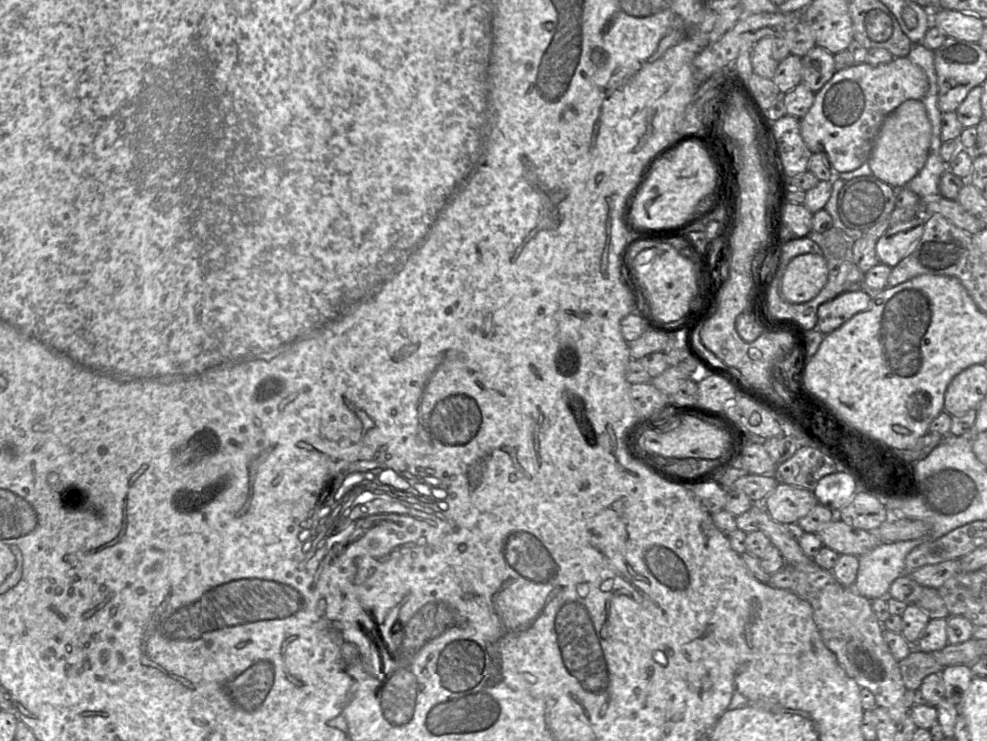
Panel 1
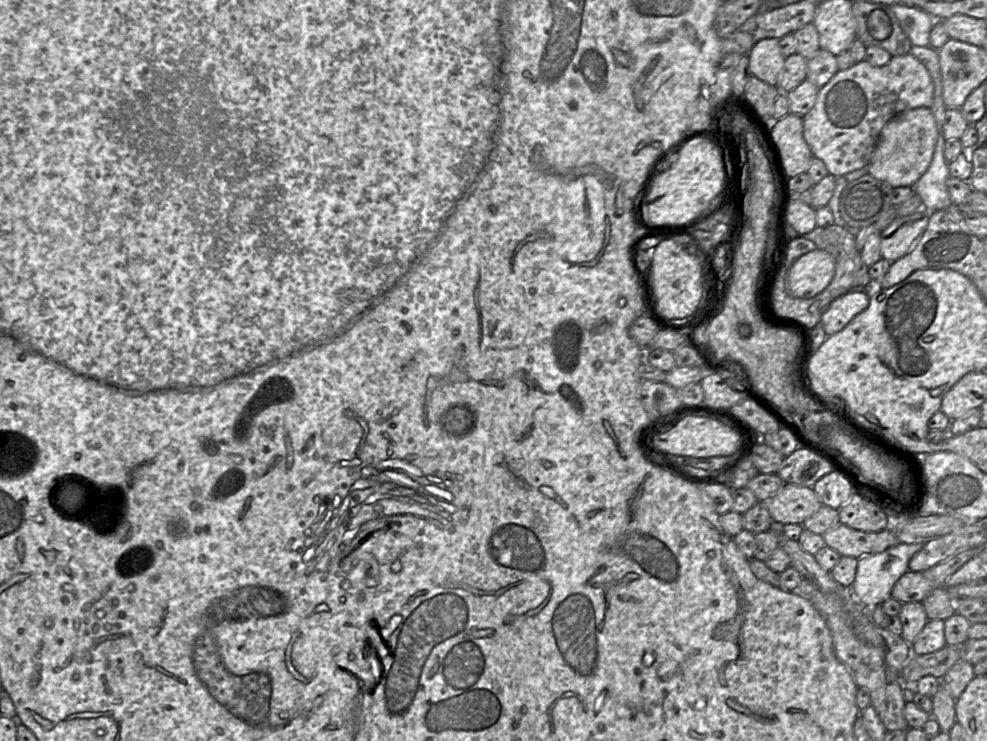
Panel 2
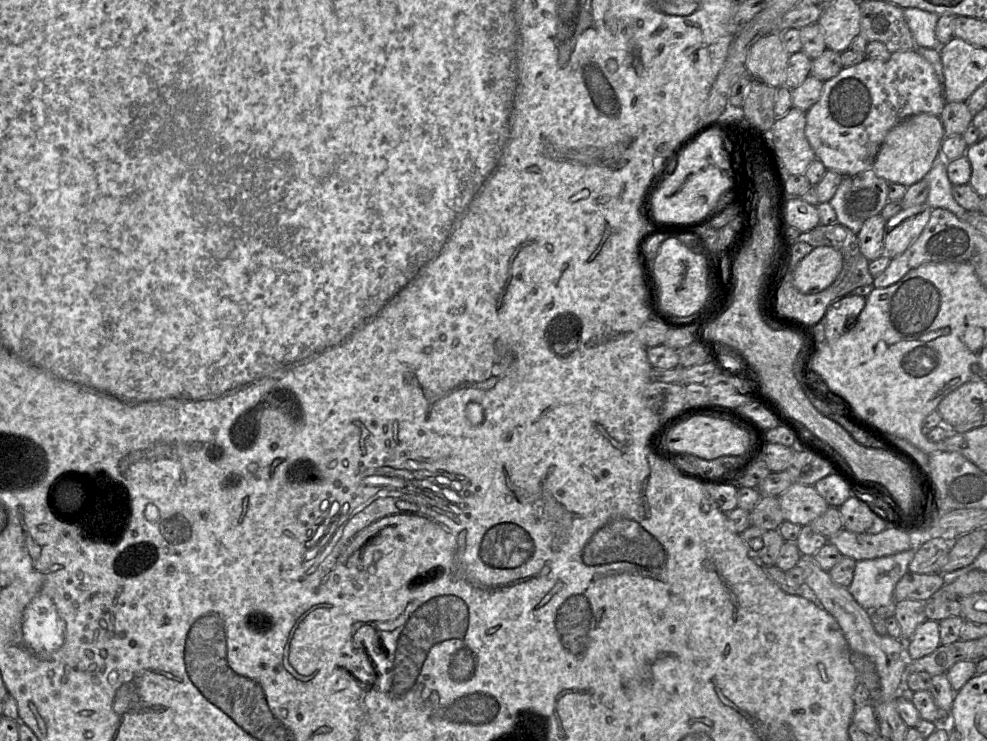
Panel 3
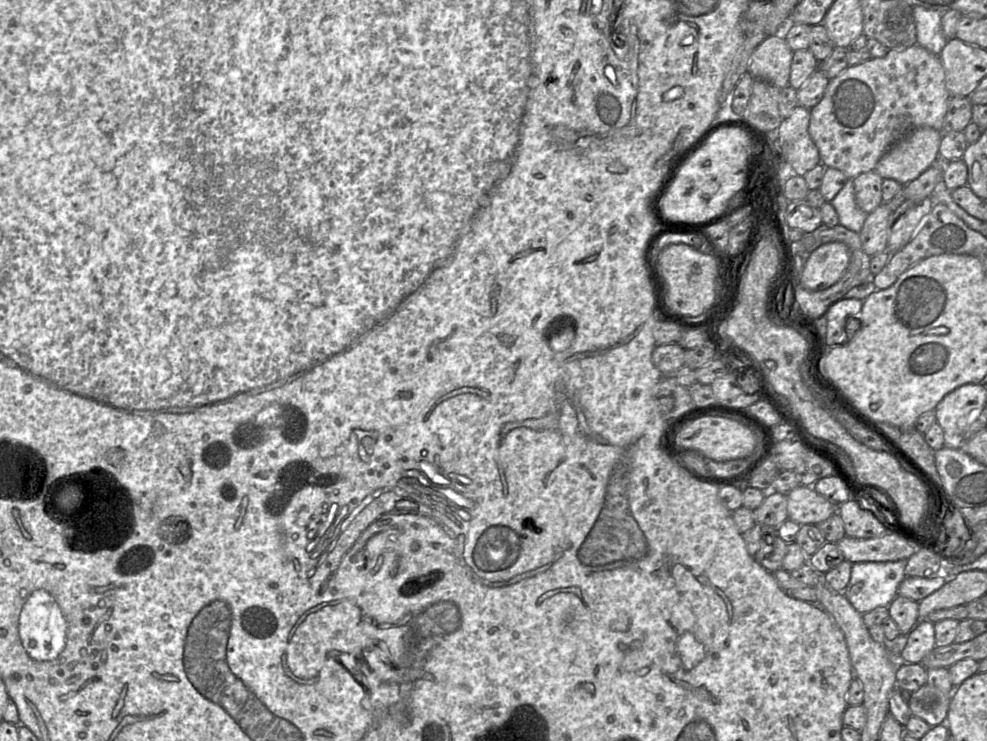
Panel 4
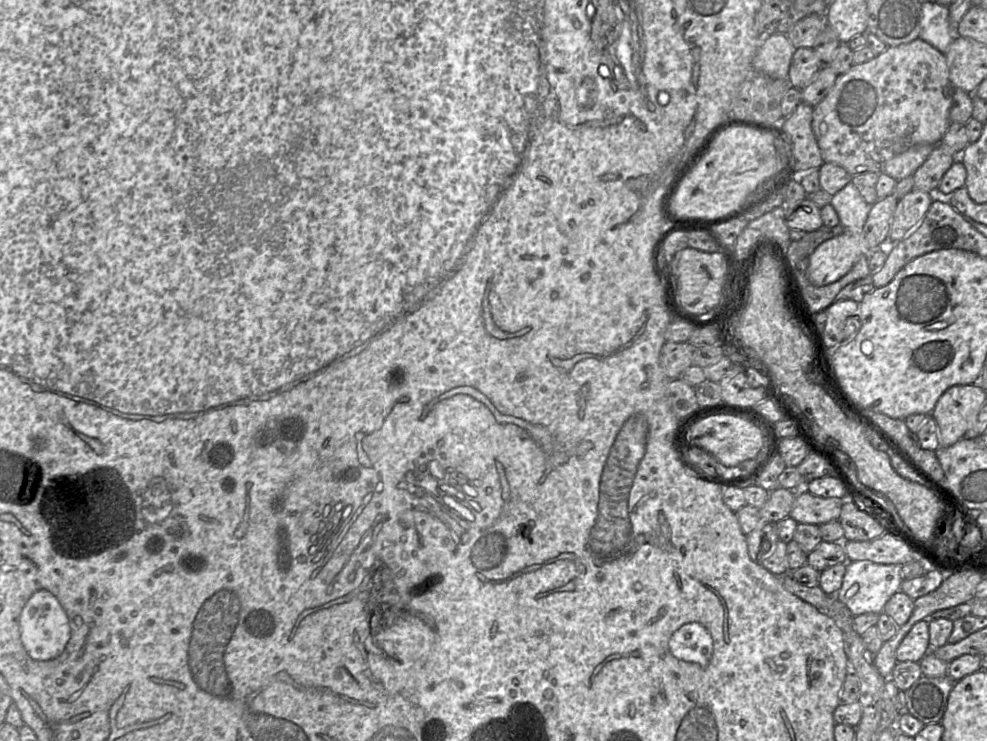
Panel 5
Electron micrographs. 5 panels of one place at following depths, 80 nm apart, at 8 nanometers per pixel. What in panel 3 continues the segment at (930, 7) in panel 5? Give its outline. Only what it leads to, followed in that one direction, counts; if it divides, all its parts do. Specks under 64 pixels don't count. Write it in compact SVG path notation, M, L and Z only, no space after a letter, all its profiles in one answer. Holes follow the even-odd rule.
M904 8L903 13L916 47L939 49L935 35L939 15L919 8Z

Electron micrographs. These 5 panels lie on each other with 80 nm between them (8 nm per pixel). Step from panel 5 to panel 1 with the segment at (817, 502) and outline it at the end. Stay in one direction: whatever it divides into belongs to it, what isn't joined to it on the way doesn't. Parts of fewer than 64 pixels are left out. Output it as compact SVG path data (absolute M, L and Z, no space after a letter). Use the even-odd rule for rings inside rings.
M779 483L762 503L770 517L784 525L797 523L817 504L813 491L785 483Z

